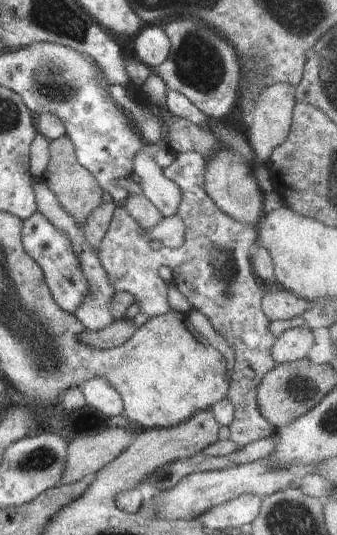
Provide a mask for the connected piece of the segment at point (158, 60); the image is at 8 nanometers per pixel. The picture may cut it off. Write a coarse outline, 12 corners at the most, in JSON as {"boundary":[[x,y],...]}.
{"boundary":[[145,25],[134,54],[146,66],[161,65],[172,52],[165,30]]}

